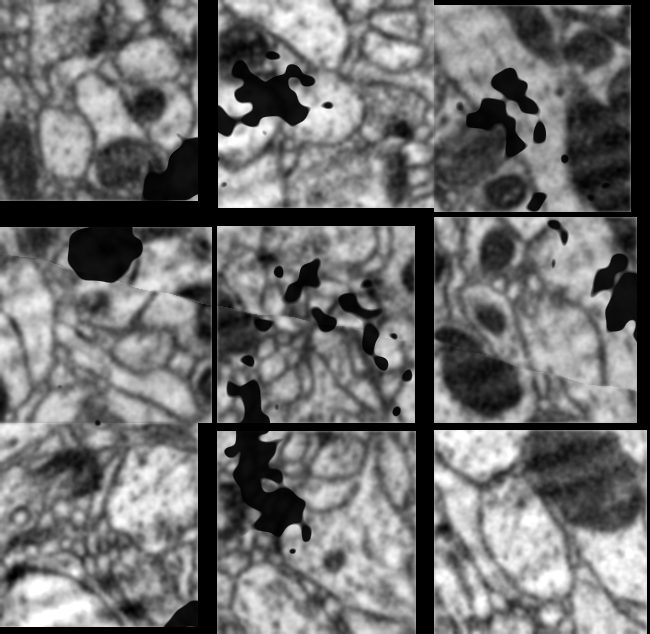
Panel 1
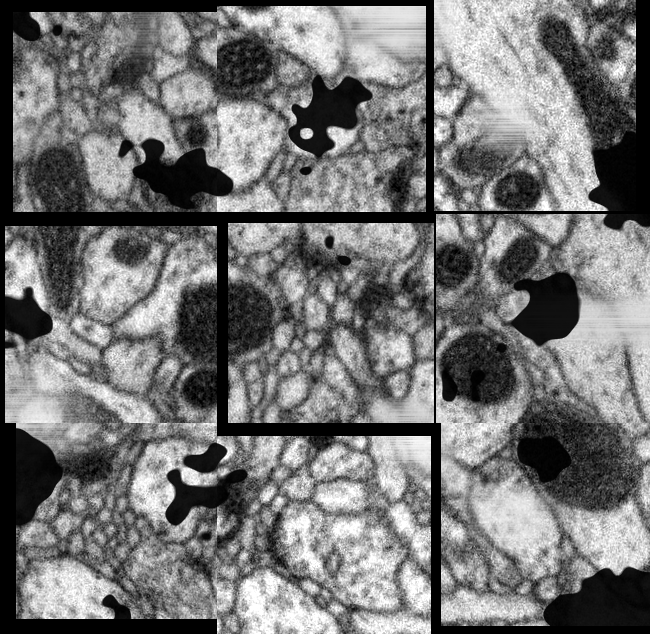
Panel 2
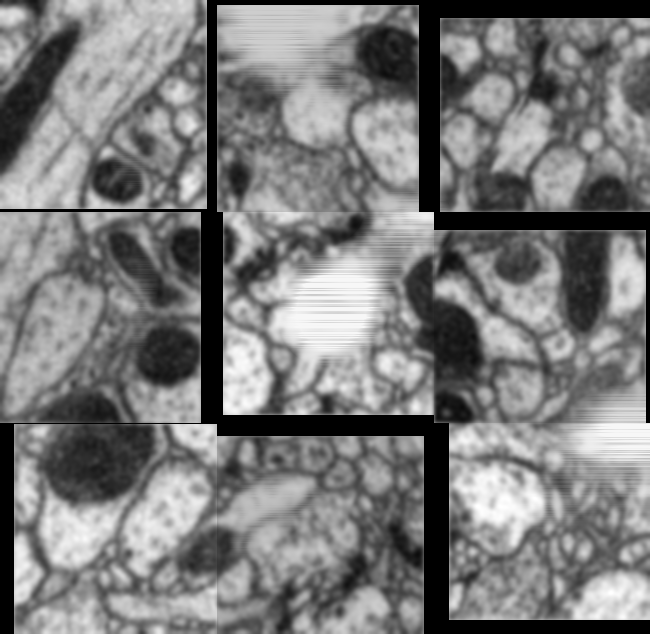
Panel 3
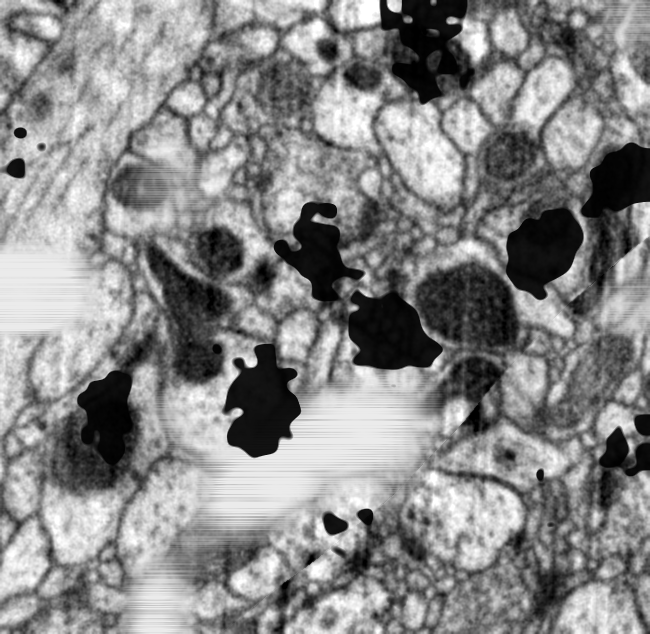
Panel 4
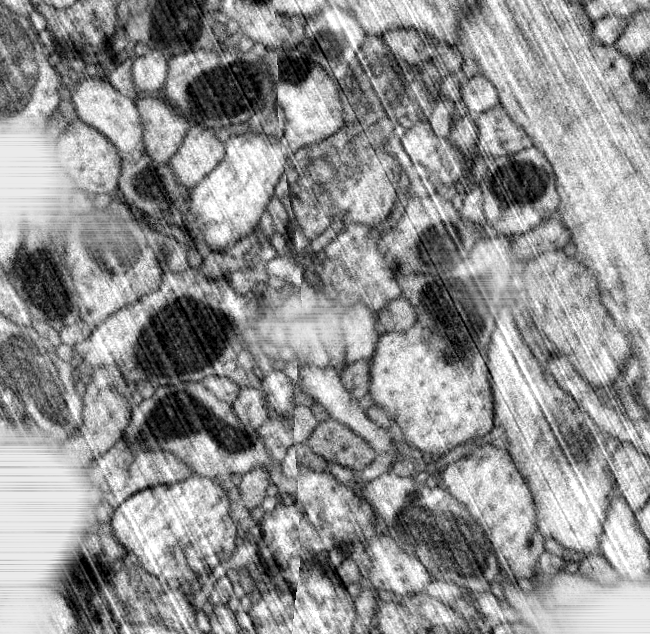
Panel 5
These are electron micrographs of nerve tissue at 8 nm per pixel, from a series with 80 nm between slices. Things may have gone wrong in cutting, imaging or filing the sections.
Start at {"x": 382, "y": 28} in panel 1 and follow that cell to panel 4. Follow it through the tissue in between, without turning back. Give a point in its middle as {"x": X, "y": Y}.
{"x": 251, "y": 46}

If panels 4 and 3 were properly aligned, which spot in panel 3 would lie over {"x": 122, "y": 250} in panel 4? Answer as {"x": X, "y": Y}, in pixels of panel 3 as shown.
{"x": 97, "y": 249}

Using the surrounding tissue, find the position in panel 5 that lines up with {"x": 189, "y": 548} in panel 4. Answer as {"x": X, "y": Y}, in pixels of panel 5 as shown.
{"x": 472, "y": 541}

